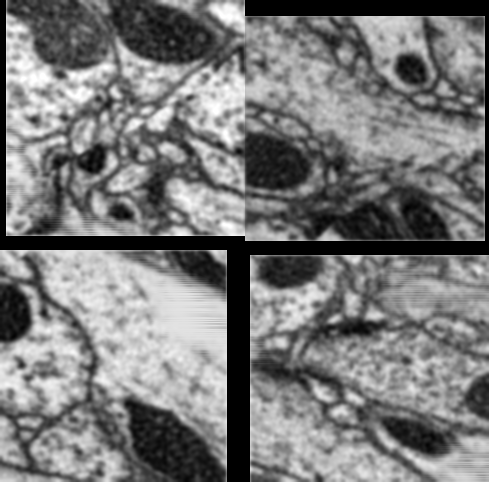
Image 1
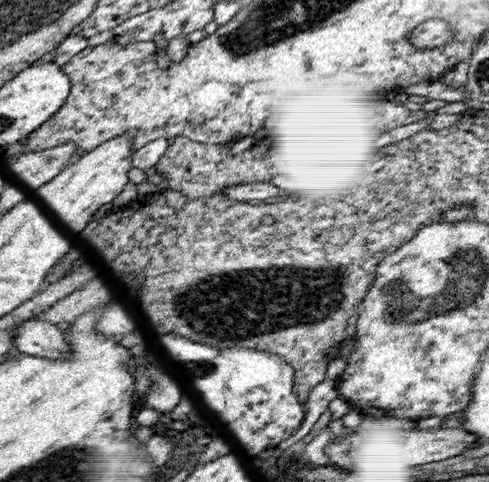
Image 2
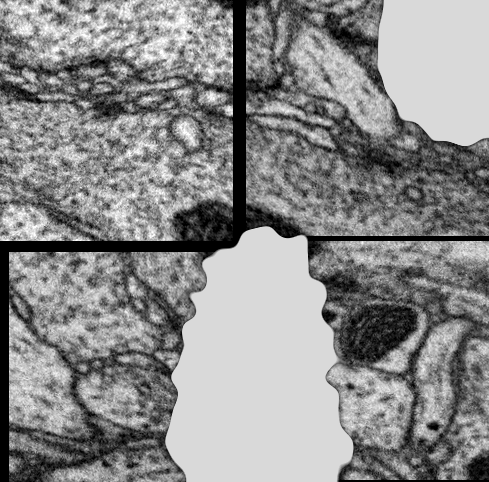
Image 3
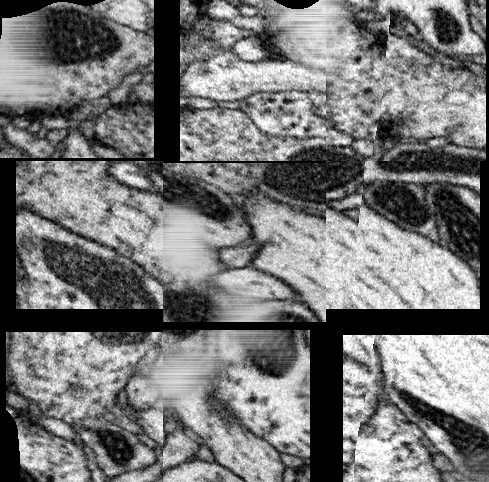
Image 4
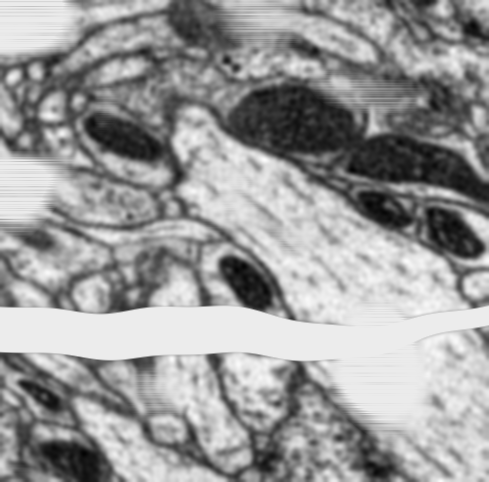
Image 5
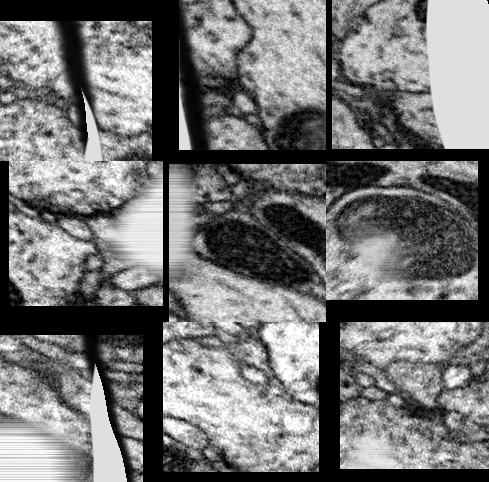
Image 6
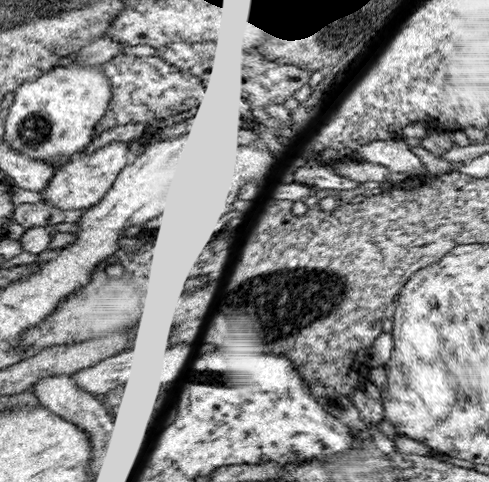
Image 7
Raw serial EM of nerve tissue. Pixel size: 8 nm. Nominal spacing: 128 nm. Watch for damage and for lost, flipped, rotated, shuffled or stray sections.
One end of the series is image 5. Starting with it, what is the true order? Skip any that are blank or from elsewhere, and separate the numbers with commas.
5, 4, 1, 6, 2, 7, 3

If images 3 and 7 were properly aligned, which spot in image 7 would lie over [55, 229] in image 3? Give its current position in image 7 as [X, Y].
[452, 285]

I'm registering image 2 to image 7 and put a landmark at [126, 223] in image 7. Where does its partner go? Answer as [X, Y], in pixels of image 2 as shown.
[79, 204]

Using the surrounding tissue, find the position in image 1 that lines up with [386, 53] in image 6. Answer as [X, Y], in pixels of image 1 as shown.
[216, 116]

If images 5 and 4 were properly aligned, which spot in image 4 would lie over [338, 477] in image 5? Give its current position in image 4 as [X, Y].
[409, 476]

